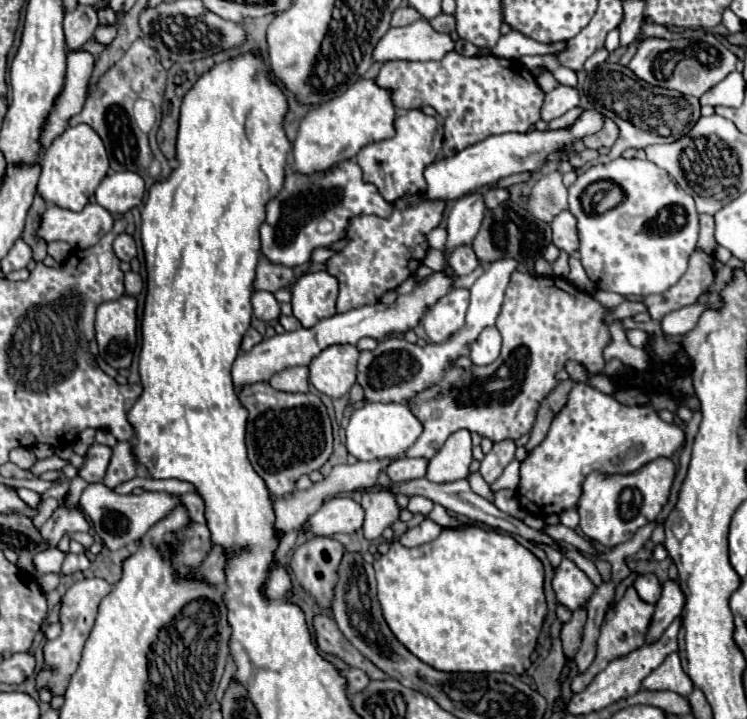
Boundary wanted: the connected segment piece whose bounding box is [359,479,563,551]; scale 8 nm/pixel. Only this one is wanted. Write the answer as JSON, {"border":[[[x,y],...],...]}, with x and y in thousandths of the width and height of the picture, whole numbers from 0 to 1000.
{"border":[[[548,666],[548,669],[534,669],[534,672],[526,672],[526,675],[507,675],[507,672],[502,672],[502,675],[497,675],[497,677],[489,677],[489,680],[486,680],[486,683],[481,683],[481,686],[489,686],[489,683],[510,683],[510,680],[523,683],[526,688],[534,688],[534,686],[537,686],[537,688],[545,688],[545,691],[566,688],[566,691],[580,694],[582,700],[593,702],[596,708],[601,708],[601,711],[606,711],[606,713],[622,716],[625,722],[647,725],[647,727],[652,727],[652,730],[657,730],[657,733],[665,733],[665,736],[671,736],[671,739],[692,741],[692,744],[697,744],[697,747],[703,747],[703,750],[708,750],[708,752],[716,752],[716,755],[724,755],[724,758],[735,758],[735,761],[740,761],[740,764],[746,764],[746,766],[751,766],[751,764],[754,764],[754,761],[751,761],[743,750],[738,750],[730,739],[705,733],[700,725],[695,725],[695,722],[689,722],[689,719],[684,719],[684,716],[679,716],[679,713],[668,711],[668,708],[665,708],[657,697],[652,697],[652,694],[647,694],[644,688],[633,686],[625,669],[606,669],[606,672],[585,675],[585,672],[577,672],[577,669],[572,669],[572,666]]]}

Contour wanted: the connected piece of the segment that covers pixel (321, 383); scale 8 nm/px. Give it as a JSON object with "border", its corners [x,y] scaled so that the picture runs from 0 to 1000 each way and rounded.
{"border":[[[475,480],[438,483],[414,505],[416,535],[440,552],[465,549],[478,524],[478,499],[481,485]]]}

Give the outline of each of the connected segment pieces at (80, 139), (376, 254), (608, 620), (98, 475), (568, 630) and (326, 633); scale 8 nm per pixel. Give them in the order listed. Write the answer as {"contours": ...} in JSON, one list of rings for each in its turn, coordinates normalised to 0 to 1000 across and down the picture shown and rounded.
{"contours":[[[[119,174],[90,177],[58,213],[50,268],[63,282],[71,282],[92,293],[108,293],[119,282],[119,274],[127,268],[130,257],[138,252],[143,238],[146,238],[143,210],[133,188],[127,188],[127,182]]],[[[572,280],[550,291],[526,293],[518,305],[507,305],[505,299],[475,302],[465,318],[465,344],[438,363],[438,377],[454,388],[451,435],[505,421],[513,408],[531,402],[545,385],[550,385],[566,366],[574,346],[572,324],[588,313],[593,291],[593,280]]],[[[842,816],[842,819],[837,822],[834,833],[831,833],[821,847],[813,850],[810,864],[807,864],[807,869],[805,869],[802,892],[799,892],[799,914],[797,914],[797,919],[788,925],[788,930],[775,939],[775,944],[767,944],[767,947],[764,947],[764,958],[767,958],[770,964],[780,961],[780,958],[797,944],[797,939],[799,939],[802,933],[807,933],[818,919],[823,919],[823,917],[829,917],[829,914],[837,914],[837,911],[842,911],[845,905],[855,903],[855,900],[863,894],[863,883],[866,883],[866,875],[869,875],[874,850],[877,850],[877,844],[869,841],[869,839],[863,839],[861,833],[855,833],[853,822],[850,822],[847,816]]],[[[124,616],[114,630],[114,647],[106,652],[106,663],[116,672],[135,672],[149,638],[149,622]]],[[[783,844],[767,850],[767,858],[762,866],[754,869],[751,875],[751,892],[754,892],[754,908],[756,914],[764,919],[770,914],[770,908],[775,905],[778,900],[778,886],[780,886],[780,872],[783,872],[783,861],[786,861],[786,853],[783,853]]],[[[422,855],[419,858],[419,875],[422,875],[422,894],[430,905],[435,905],[446,914],[454,914],[467,928],[478,928],[478,930],[489,933],[494,944],[518,944],[518,939],[510,930],[505,930],[475,900],[470,900],[470,894],[465,894],[465,889],[454,878],[448,861],[435,858],[435,855]]]]}

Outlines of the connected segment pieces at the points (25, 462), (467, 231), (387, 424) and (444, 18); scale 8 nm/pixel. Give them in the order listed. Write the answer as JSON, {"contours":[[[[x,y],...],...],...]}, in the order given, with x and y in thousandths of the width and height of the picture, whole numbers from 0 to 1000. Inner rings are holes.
{"contours":[[[[20,622],[20,627],[15,627],[12,631],[13,641],[20,644],[28,652],[39,652],[44,644],[47,644],[47,630],[36,622]]],[[[641,268],[622,271],[609,282],[609,288],[598,302],[598,338],[593,346],[596,357],[620,338],[631,341],[631,335],[641,321],[647,299],[649,299],[649,285]]],[[[494,561],[483,569],[473,572],[467,591],[462,597],[462,622],[470,633],[475,633],[481,641],[499,641],[499,638],[529,638],[542,633],[542,627],[558,613],[564,605],[566,591],[561,583],[550,574],[548,563],[542,561]]],[[[590,18],[590,21],[580,24],[574,32],[577,32],[577,38],[580,38],[582,43],[588,43],[588,46],[604,46],[604,43],[609,43],[609,24],[606,24],[606,21]]]]}

